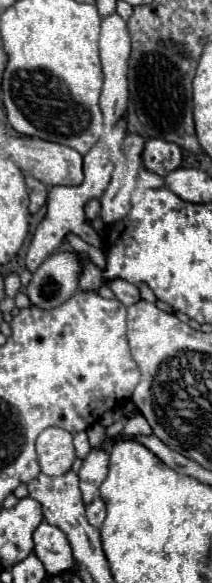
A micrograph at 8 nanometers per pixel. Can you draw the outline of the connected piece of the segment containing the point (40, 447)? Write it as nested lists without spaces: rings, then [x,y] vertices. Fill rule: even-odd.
[[[45,428],[37,438],[37,456],[43,474],[61,476],[69,472],[77,458],[73,436],[63,428]]]

